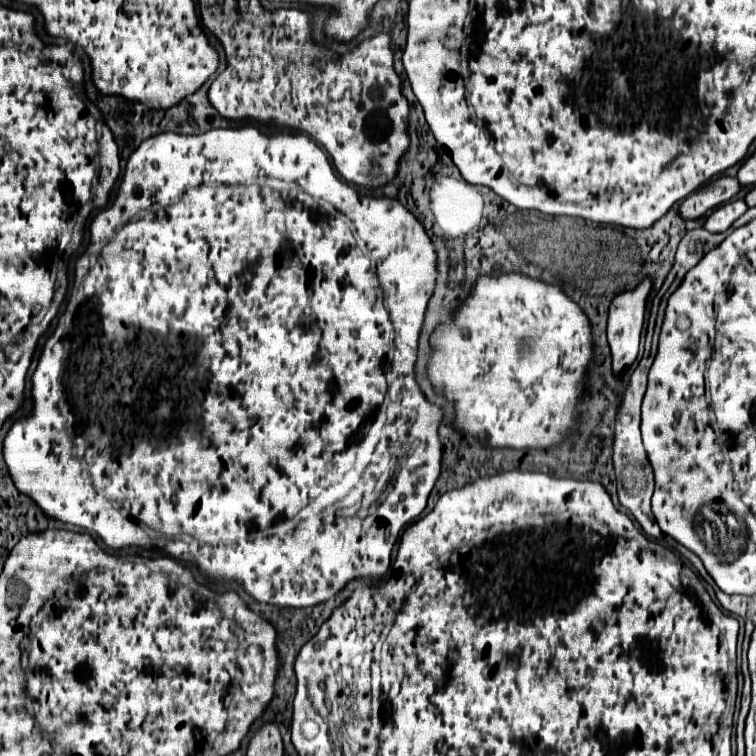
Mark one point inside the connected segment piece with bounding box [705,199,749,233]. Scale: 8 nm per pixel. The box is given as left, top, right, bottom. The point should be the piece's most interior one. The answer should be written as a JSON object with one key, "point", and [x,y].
{"point":[722,218]}

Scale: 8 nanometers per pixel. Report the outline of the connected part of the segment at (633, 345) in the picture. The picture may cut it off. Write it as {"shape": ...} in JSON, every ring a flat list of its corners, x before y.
{"shape":[[645,277,635,289,619,293,609,307,607,339,613,355,613,371,625,371,639,353,639,339,645,321,647,297,653,289,653,279]]}

